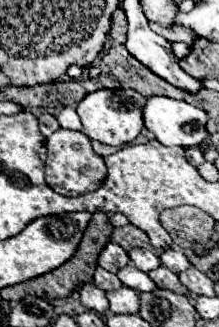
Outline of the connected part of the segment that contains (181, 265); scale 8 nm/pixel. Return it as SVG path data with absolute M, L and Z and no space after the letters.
M166 249L160 255L160 261L162 261L164 267L168 267L174 273L182 273L182 271L186 271L190 267L190 261L186 259L186 255L180 253L180 251L174 251L174 249Z

